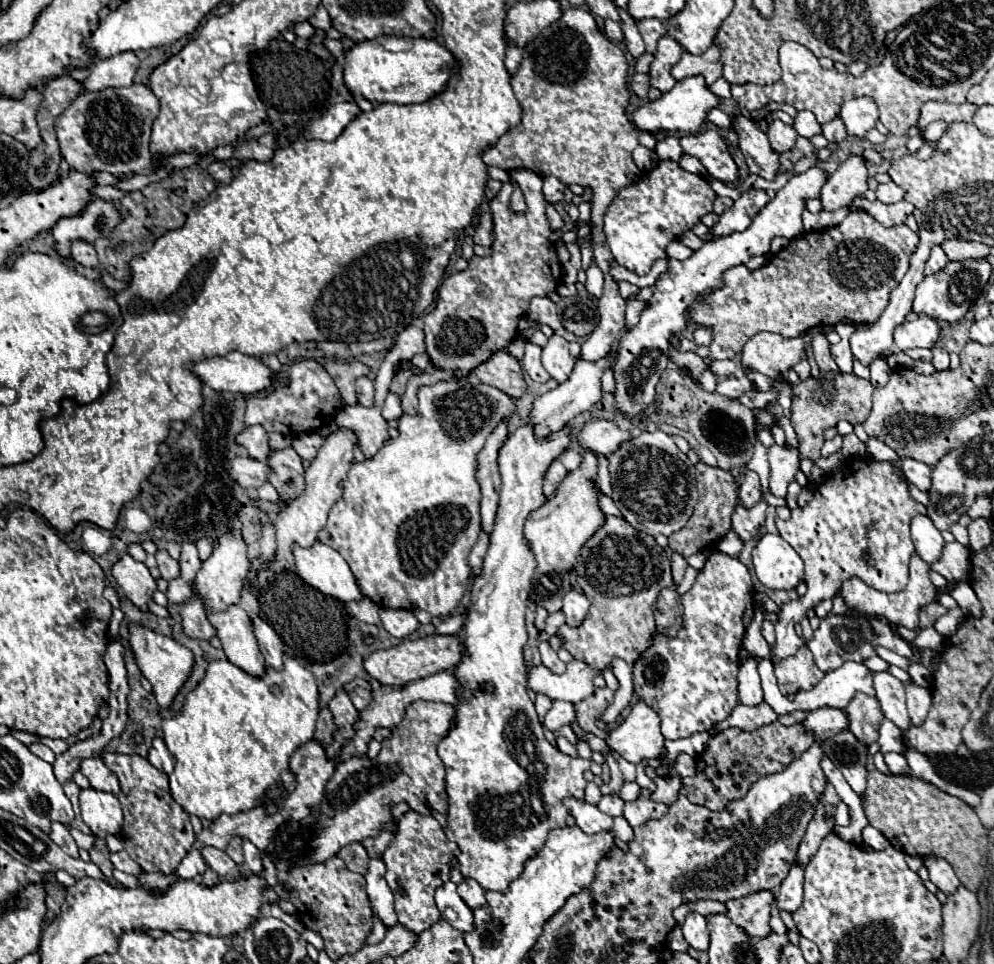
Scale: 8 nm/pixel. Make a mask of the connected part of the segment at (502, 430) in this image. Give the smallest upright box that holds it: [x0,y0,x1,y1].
[477,418,509,530]

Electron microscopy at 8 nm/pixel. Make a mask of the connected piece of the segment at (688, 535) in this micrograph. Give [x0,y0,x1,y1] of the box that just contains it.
[669,462,737,558]

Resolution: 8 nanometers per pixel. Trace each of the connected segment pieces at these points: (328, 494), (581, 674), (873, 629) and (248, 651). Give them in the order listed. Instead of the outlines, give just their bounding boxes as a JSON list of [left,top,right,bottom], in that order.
[[273,428,357,562],[527,660,597,702],[807,614,913,670],[207,604,265,676]]

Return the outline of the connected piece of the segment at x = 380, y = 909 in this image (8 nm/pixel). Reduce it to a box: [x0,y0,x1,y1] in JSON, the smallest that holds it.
[365,858,397,928]

